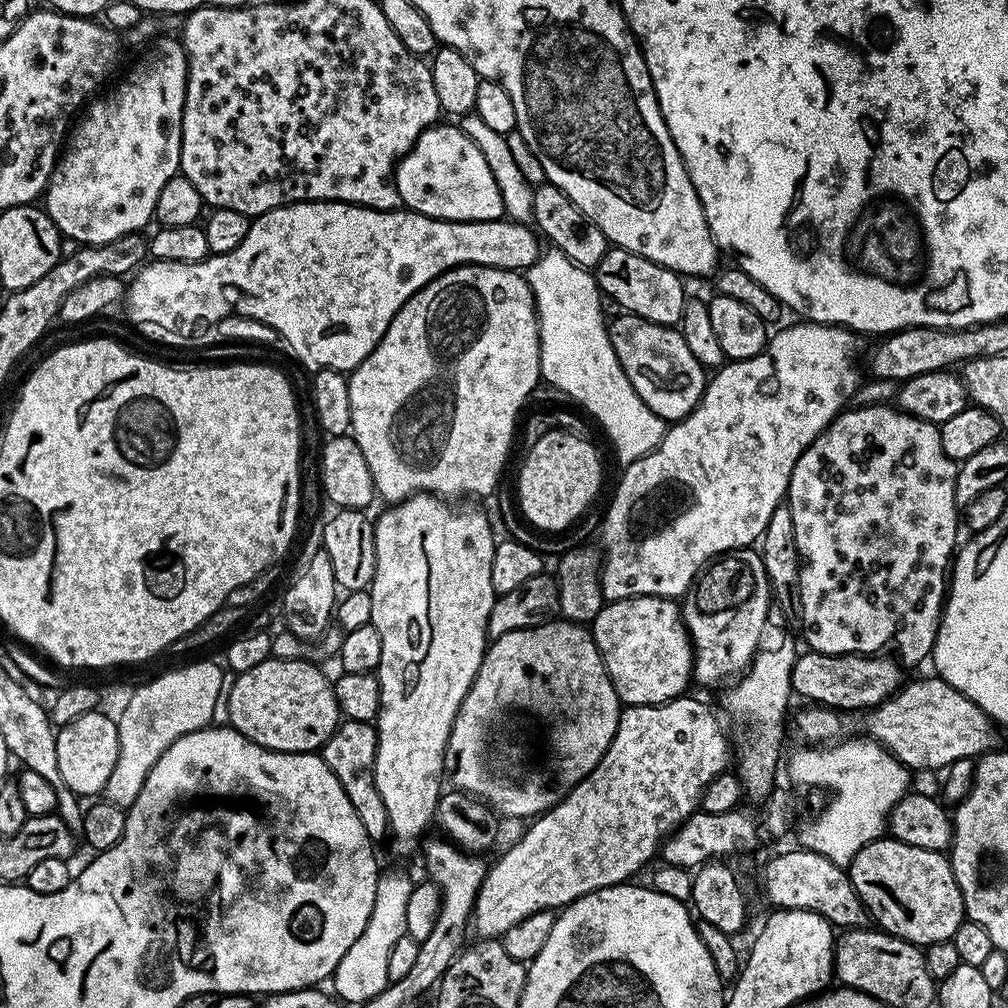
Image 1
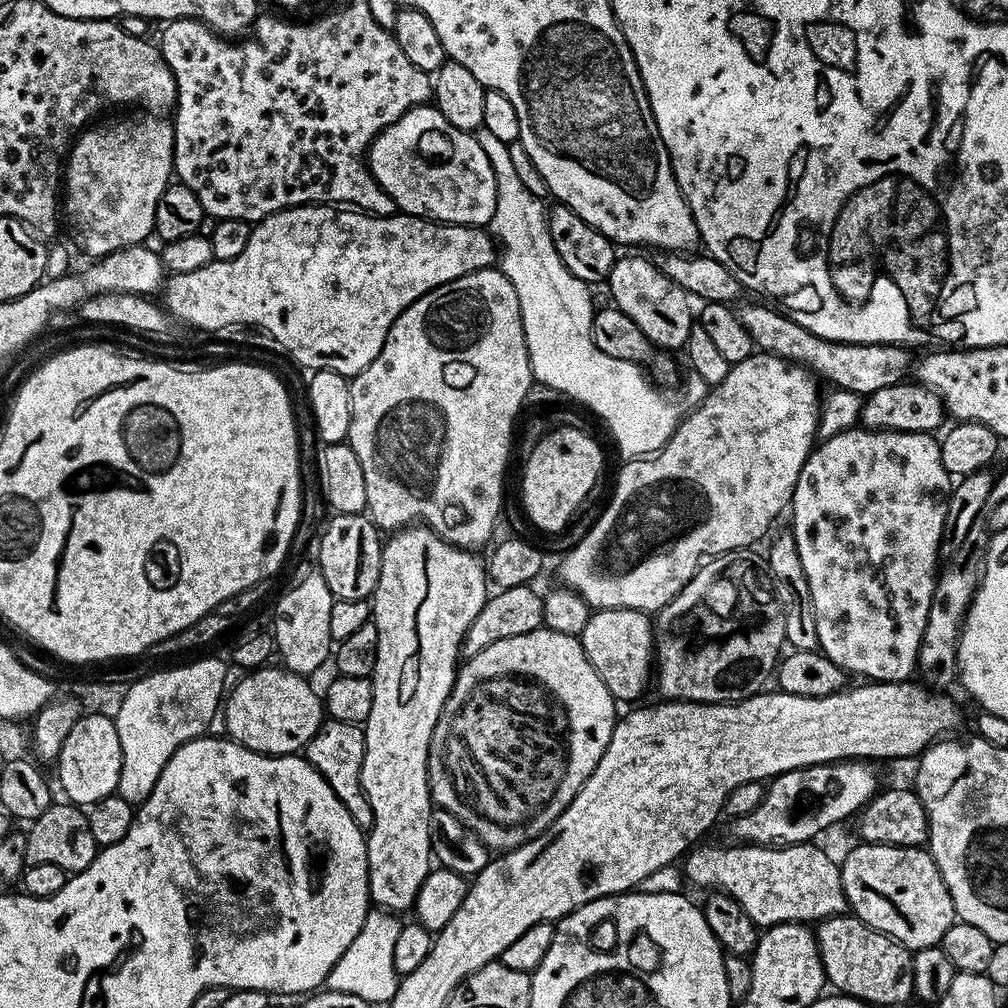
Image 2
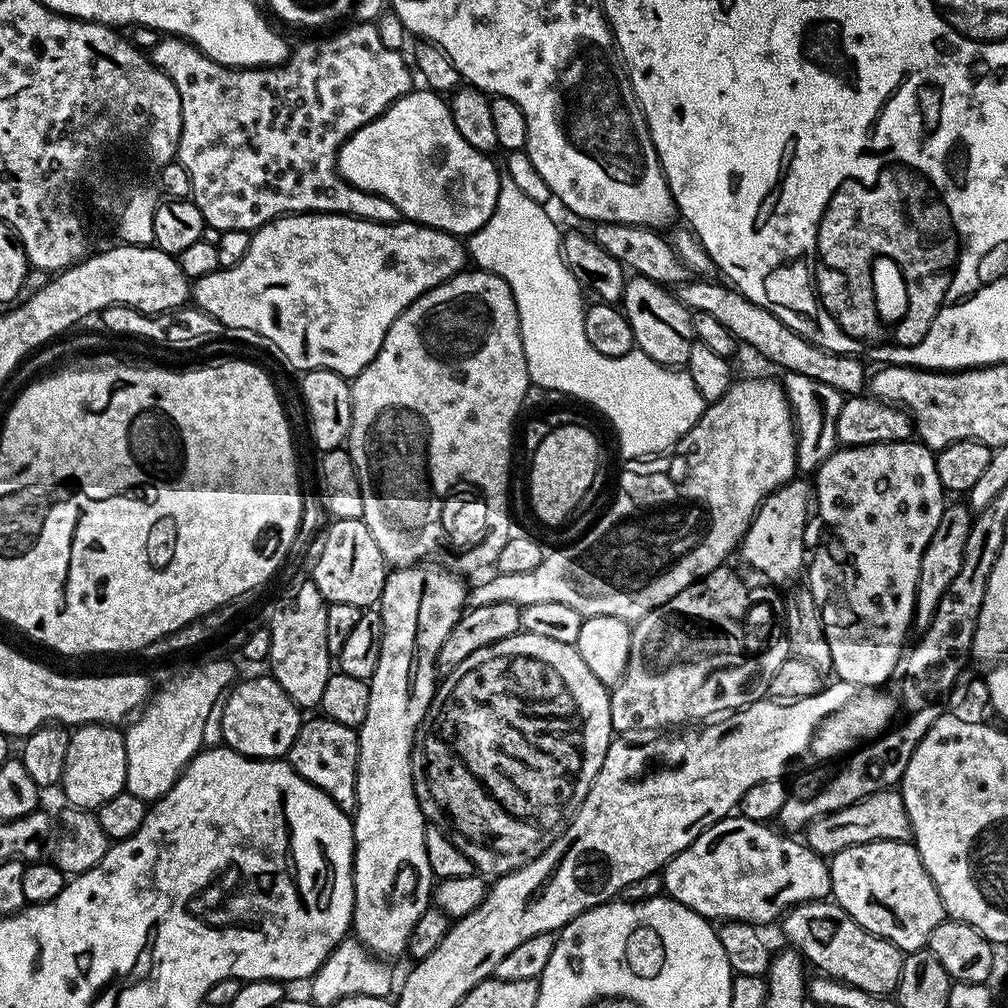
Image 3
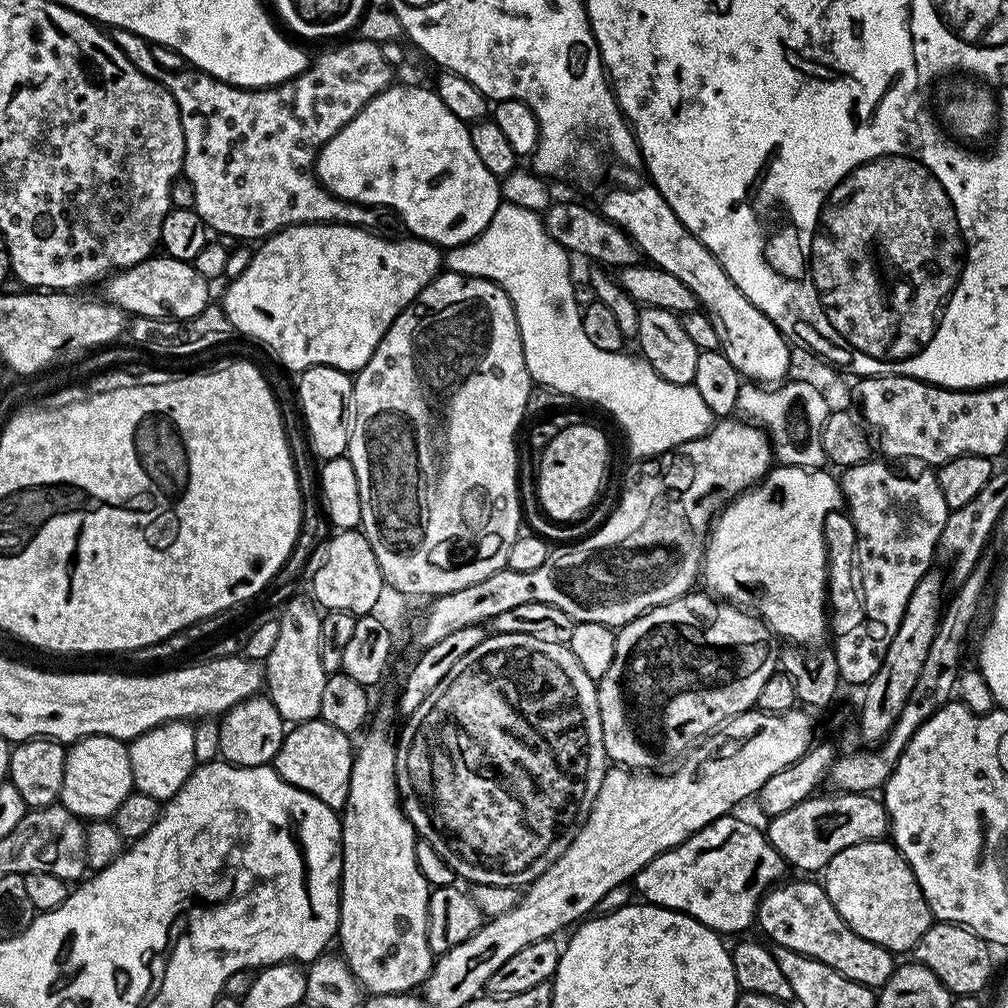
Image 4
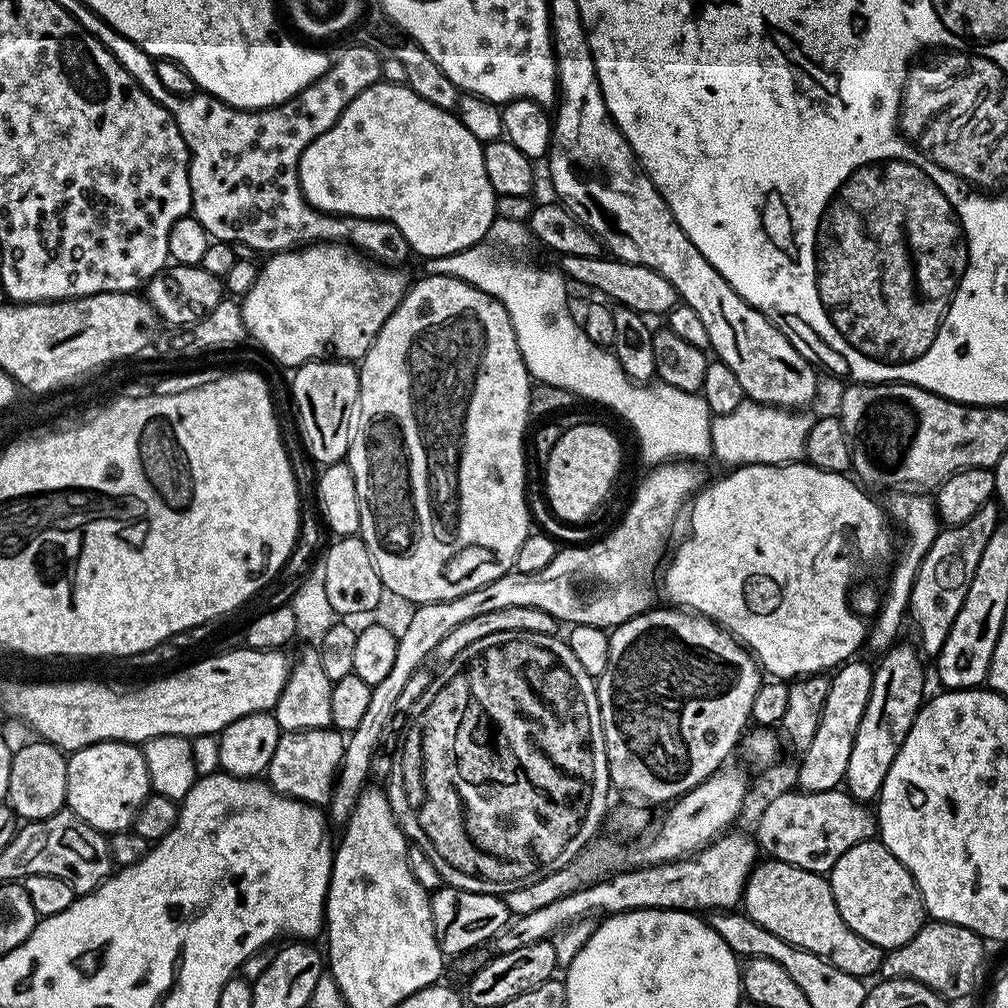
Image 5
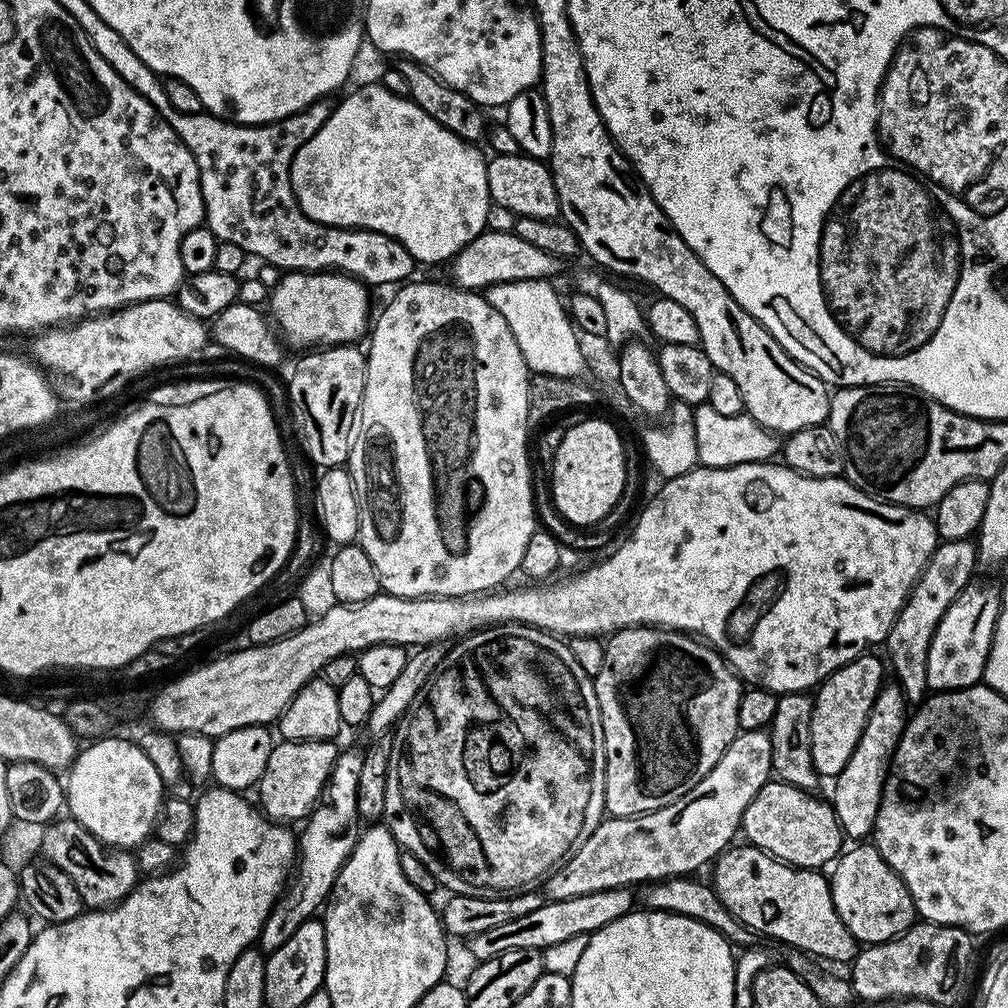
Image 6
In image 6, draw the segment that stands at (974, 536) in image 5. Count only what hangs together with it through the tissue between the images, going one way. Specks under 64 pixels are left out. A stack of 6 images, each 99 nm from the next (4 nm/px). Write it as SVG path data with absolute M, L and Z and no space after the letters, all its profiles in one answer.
M971 539L945 540L937 543L934 554L929 558L927 566L917 578L916 585L902 606L894 626L890 626L886 649L888 648L887 663L896 671L895 681L904 692L904 698L909 705L919 706L924 703L929 691L926 678L926 666L930 654L930 642L938 630L938 622L942 622L942 614L950 610L950 602L958 598L963 588L973 583L972 576L978 572L978 557L976 544Z

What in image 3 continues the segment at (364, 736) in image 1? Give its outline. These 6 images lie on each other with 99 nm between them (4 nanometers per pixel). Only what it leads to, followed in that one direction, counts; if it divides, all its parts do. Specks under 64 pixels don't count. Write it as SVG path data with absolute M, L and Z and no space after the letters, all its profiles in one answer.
M327 718L319 719L305 719L301 723L298 738L294 738L286 759L299 776L318 786L318 790L326 793L343 812L355 813L356 767L360 753L357 729L342 726L342 722L334 722Z

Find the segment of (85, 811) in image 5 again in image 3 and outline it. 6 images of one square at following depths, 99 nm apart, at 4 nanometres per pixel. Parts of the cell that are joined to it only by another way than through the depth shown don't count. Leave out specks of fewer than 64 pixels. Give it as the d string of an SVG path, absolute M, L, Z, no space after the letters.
M82 724L69 735L66 746L66 762L64 763L64 779L62 789L67 803L74 808L95 810L102 802L110 802L114 794L125 791L126 782L126 746L124 732L119 727L110 724Z

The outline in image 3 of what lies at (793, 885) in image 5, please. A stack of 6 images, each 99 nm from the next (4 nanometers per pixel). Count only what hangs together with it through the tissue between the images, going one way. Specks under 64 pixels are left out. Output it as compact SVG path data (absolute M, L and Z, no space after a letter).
M831 899L811 900L805 904L799 904L797 908L791 908L784 913L783 924L784 936L792 943L789 945L799 952L811 967L813 964L817 973L826 975L831 980L841 980L842 983L854 986L858 990L866 990L866 994L892 996L895 993L902 974L905 953L886 938L870 934L865 928L858 926L858 922L854 922L854 918L850 918L850 914L846 914L846 910L842 910L839 904Z

